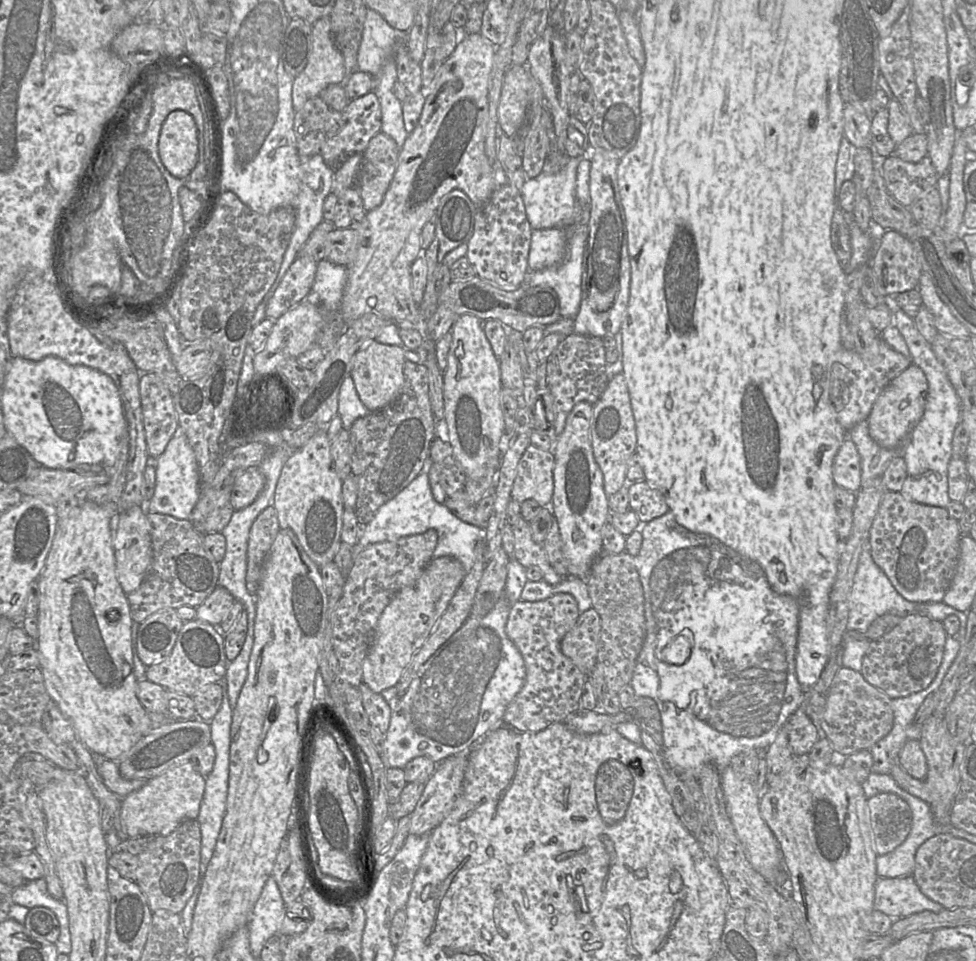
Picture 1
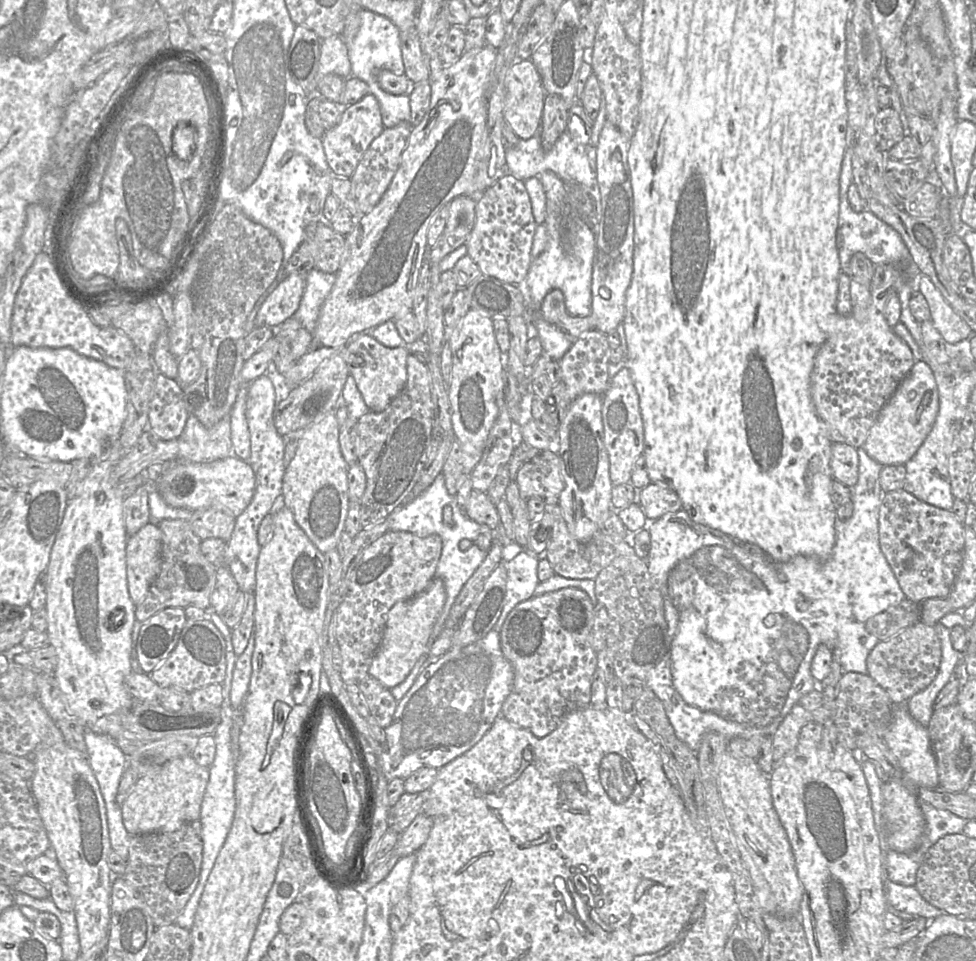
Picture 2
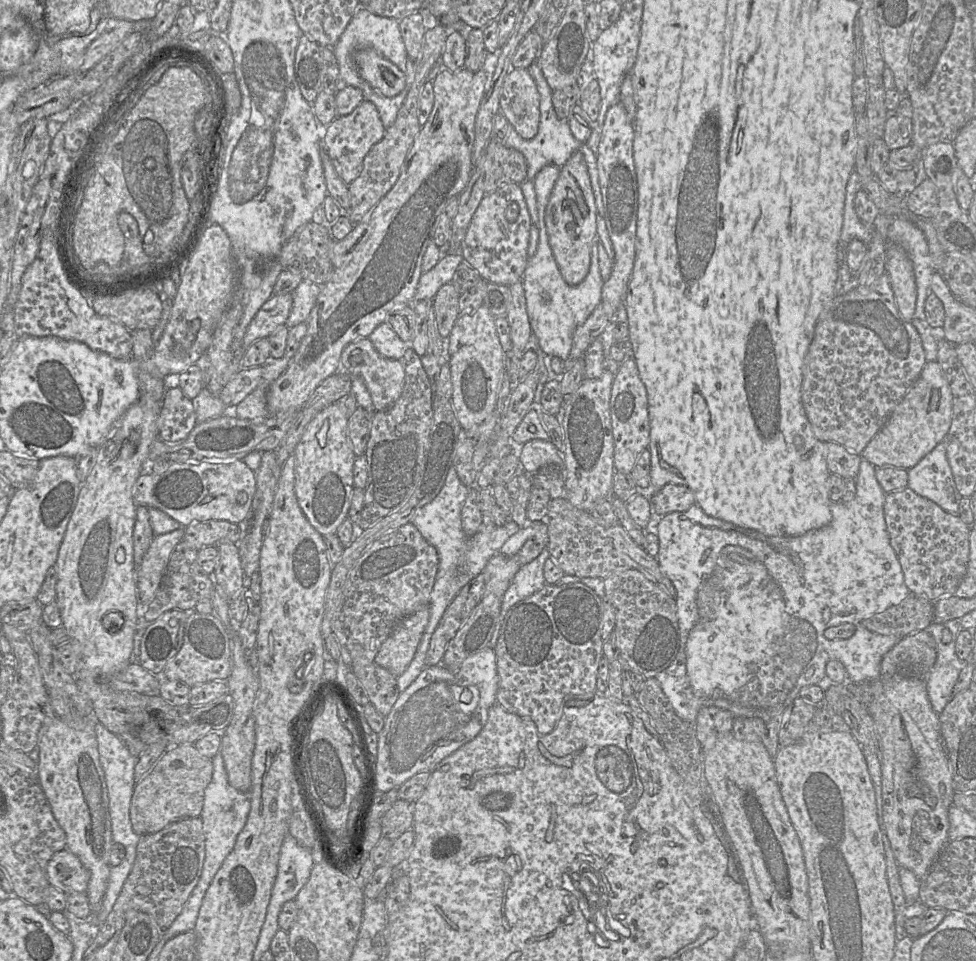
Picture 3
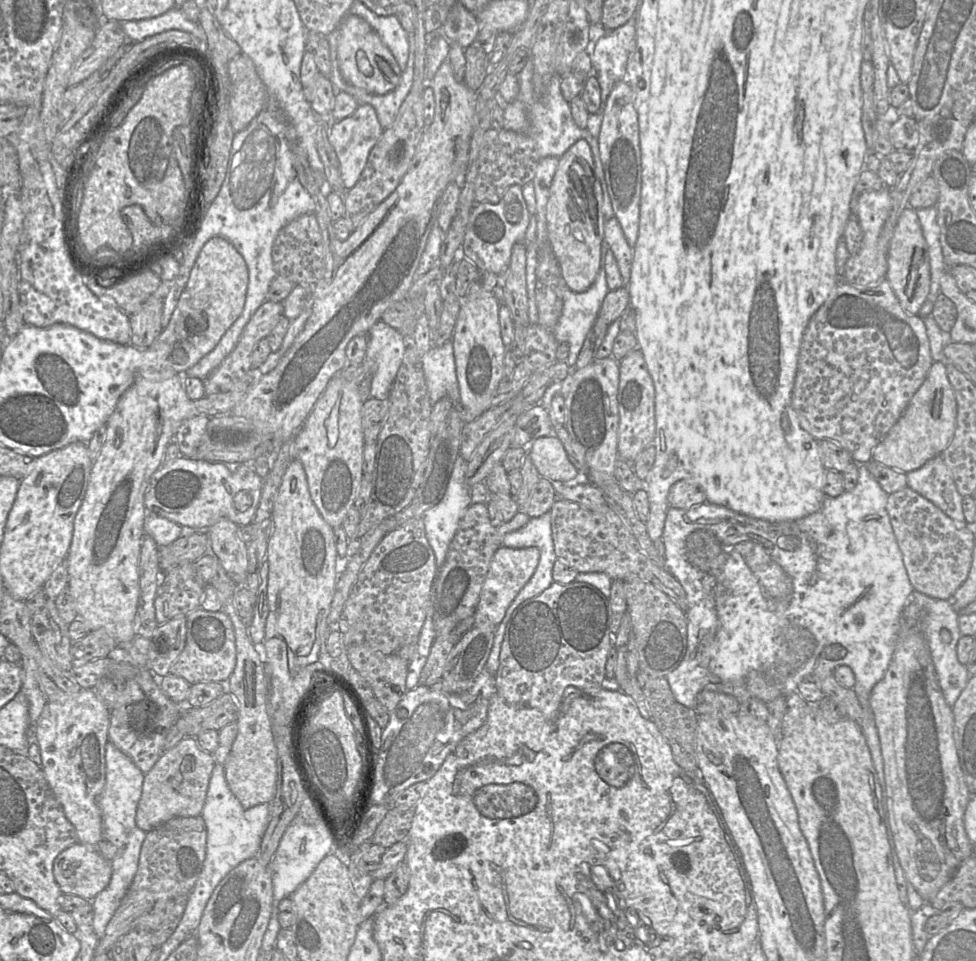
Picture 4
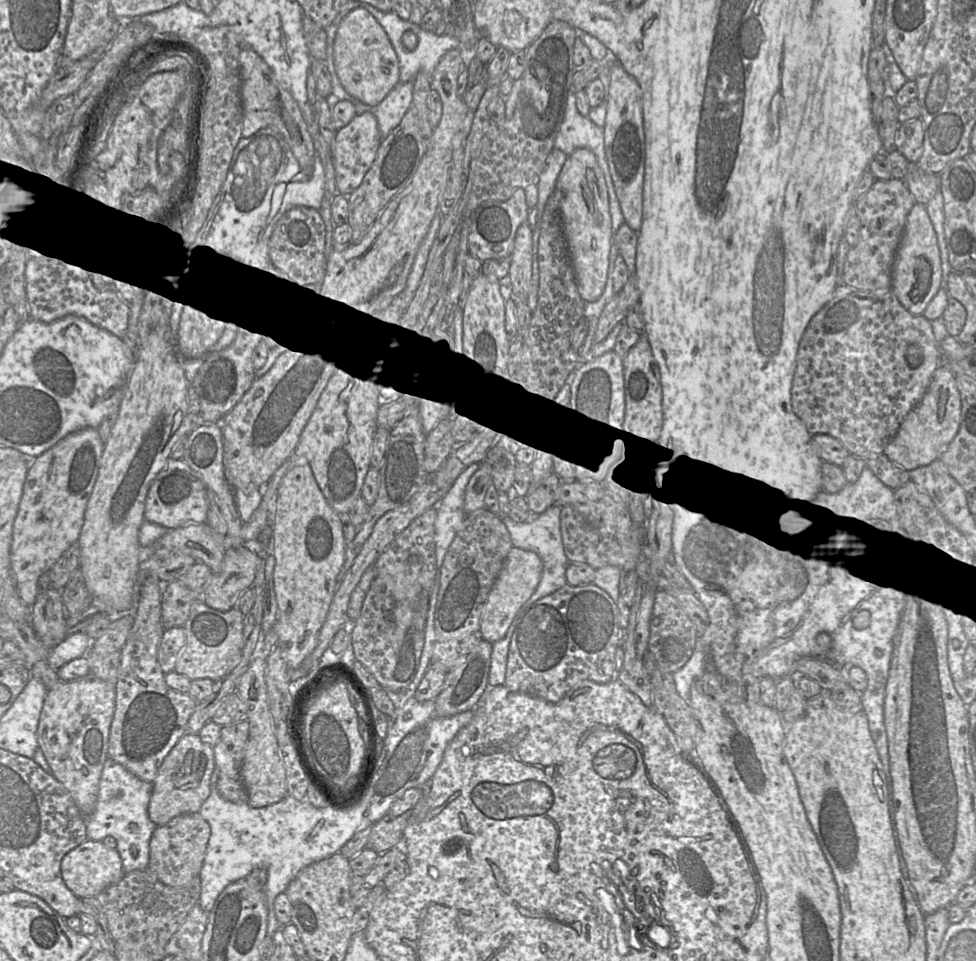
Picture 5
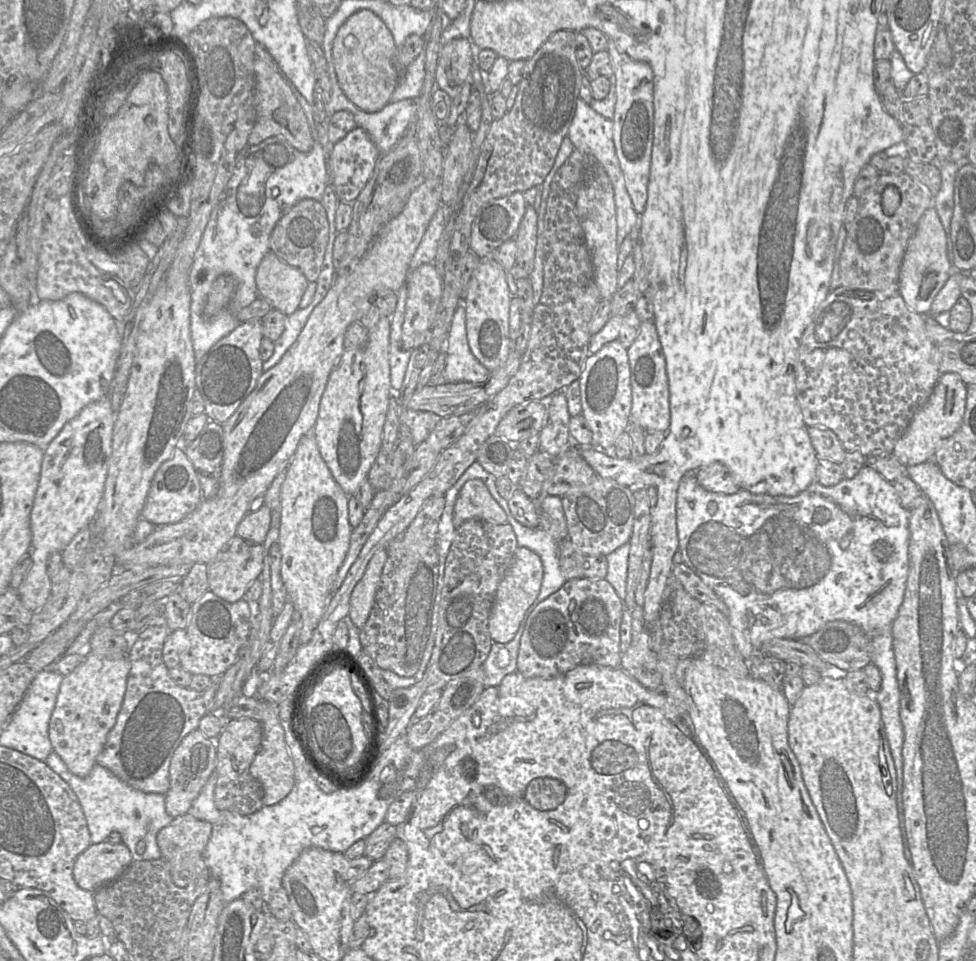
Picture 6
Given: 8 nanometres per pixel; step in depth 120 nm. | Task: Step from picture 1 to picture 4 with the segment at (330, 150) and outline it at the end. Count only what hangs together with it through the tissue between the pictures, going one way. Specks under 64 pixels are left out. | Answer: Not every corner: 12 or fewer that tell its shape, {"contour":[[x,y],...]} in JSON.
{"contour":[[368,104],[329,130],[345,191],[358,182],[380,140]]}

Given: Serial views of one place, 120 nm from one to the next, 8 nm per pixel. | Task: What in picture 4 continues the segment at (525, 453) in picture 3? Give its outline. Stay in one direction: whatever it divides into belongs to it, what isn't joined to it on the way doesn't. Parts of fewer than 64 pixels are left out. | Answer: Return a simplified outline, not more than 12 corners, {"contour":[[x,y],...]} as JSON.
{"contour":[[557,437],[534,440],[528,455],[542,478],[575,482],[579,471]]}

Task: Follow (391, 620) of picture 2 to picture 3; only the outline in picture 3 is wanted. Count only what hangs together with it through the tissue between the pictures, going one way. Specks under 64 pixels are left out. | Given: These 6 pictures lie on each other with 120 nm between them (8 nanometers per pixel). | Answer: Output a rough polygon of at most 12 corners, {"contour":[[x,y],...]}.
{"contour":[[429,606],[402,619],[374,662],[399,677],[414,658]]}

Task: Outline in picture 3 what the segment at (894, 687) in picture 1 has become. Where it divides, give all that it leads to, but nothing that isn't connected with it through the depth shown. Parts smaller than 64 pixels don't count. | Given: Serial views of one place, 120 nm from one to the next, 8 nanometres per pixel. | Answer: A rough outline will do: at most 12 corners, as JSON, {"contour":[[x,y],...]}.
{"contour":[[907,635],[881,661],[881,678],[926,679],[937,646]]}

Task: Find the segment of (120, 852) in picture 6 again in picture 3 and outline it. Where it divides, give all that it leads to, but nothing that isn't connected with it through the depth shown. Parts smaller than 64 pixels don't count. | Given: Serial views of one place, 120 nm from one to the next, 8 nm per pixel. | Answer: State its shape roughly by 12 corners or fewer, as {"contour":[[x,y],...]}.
{"contour":[[68,849],[56,852],[47,880],[65,894],[86,893],[89,873]]}

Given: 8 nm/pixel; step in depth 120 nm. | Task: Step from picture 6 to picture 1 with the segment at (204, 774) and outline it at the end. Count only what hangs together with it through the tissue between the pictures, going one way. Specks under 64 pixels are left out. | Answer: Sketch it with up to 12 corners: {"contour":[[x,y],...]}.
{"contour":[[186,761],[121,800],[128,838],[197,820],[206,777]]}

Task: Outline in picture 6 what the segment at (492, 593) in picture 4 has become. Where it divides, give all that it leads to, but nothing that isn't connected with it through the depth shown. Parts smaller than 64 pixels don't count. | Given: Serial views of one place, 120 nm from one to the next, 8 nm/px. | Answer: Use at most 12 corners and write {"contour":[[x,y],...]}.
{"contour":[[517,547],[490,612],[491,639],[508,643],[537,598],[539,555]]}

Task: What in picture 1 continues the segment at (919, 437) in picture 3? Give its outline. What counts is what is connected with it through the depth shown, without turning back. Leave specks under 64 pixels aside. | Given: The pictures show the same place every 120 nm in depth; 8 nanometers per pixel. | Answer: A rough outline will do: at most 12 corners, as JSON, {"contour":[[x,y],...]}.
{"contour":[[912,363],[867,418],[871,438],[902,445],[923,415],[927,378]]}

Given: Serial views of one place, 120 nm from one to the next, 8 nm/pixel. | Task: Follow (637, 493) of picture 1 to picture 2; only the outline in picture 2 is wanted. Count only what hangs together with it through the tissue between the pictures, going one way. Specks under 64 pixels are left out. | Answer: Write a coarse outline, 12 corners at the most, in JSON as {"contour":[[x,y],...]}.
{"contour":[[651,482],[636,503],[646,518],[658,519],[683,508],[677,492]]}

